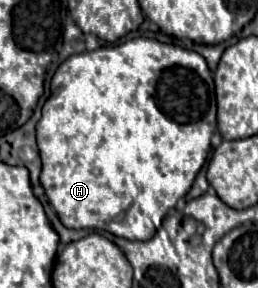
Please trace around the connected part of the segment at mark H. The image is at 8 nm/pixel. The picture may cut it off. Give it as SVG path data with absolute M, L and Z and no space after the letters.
M136 37L136 39L130 39L130 41L126 41L122 45L114 45L114 47L104 45L104 47L98 47L96 51L84 51L84 53L68 57L56 69L56 73L50 81L50 97L44 103L42 119L36 125L38 149L40 149L40 157L42 157L40 183L46 191L50 205L56 209L60 221L66 227L70 227L70 229L100 229L100 231L108 231L116 237L146 241L146 239L154 237L154 233L162 225L162 219L168 213L168 209L172 209L178 203L178 199L182 199L190 191L196 173L206 163L214 129L216 129L214 81L212 81L210 69L206 65L206 59L202 55L198 55L196 51L188 51L188 49L160 43L156 39L146 39L146 37Z

